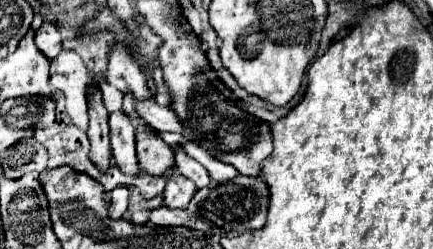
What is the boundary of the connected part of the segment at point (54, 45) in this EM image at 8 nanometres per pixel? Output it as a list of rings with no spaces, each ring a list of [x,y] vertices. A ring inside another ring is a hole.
[[[44,21],[42,27],[36,31],[36,47],[46,53],[46,57],[54,59],[58,55],[58,51],[62,49],[62,37],[58,27],[52,21]]]

